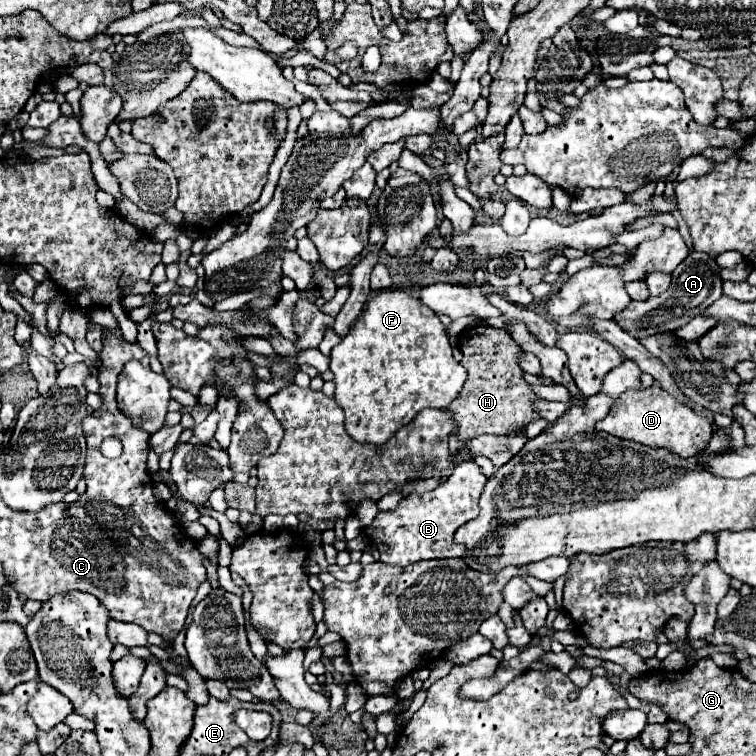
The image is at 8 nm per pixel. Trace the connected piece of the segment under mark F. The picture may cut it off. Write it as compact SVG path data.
M384 289L366 301L362 315L350 327L348 335L332 349L330 371L336 381L336 401L346 413L344 427L348 435L358 443L386 443L400 427L410 423L424 407L446 409L462 391L466 381L466 369L454 361L448 333L438 315L410 297L404 289Z

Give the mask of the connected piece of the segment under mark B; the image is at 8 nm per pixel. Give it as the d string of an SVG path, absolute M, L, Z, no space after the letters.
M462 461L436 489L426 493L410 493L394 511L380 511L364 533L380 551L380 561L388 565L406 567L422 559L462 557L466 553L466 545L456 543L454 533L458 527L478 517L478 499L486 483L488 477L474 461Z

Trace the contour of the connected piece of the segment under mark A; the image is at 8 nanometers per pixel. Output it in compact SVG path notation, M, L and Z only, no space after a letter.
M690 253L672 273L672 283L666 289L666 293L658 297L648 297L644 301L632 301L618 317L618 325L622 329L628 329L628 333L634 333L638 339L650 333L662 333L662 331L674 331L686 325L686 321L692 321L706 305L712 305L722 295L722 277L720 267L716 261L706 253Z

